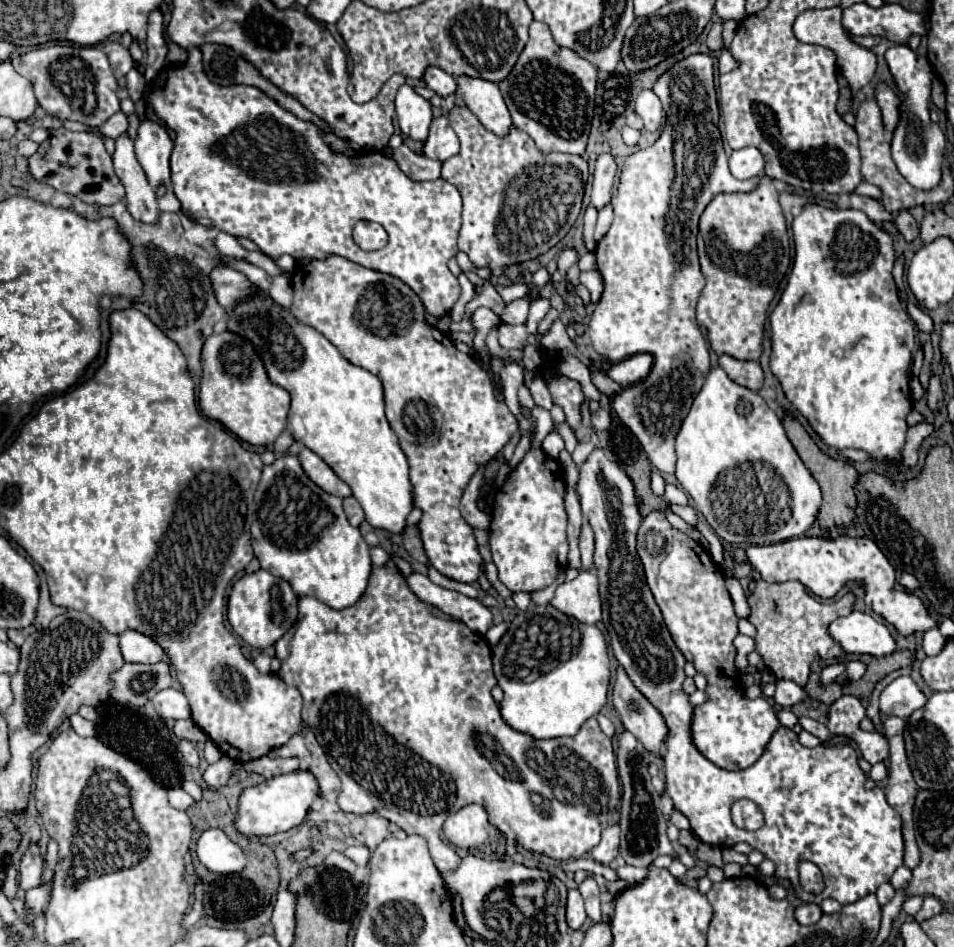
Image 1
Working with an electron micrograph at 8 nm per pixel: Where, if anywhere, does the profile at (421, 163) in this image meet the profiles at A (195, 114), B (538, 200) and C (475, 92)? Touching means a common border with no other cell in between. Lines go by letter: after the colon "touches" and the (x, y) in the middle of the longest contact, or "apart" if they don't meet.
A: touches (406, 173)
B: touches (441, 170)
C: apart

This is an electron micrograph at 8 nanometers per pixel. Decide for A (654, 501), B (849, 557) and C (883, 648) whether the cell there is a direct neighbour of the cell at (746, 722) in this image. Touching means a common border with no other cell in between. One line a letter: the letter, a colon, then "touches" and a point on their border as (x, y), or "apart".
A: touches (653, 511)
B: apart
C: apart

